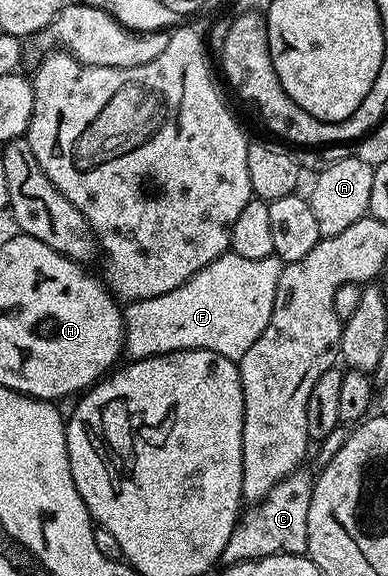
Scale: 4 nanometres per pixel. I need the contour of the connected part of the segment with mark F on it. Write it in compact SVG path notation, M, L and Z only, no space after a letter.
M231 252L218 256L206 268L202 268L186 284L146 300L127 303L124 312L124 354L129 359L153 358L179 350L213 350L218 356L239 360L250 352L250 344L262 336L266 324L270 324L270 312L274 308L274 296L278 288L278 276L282 269L279 258L246 260Z

